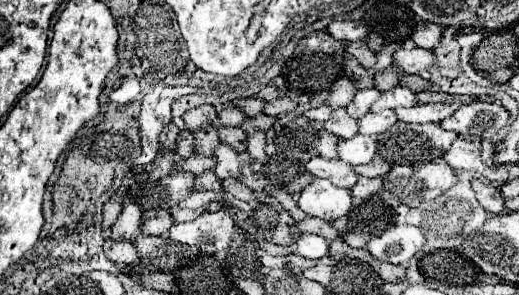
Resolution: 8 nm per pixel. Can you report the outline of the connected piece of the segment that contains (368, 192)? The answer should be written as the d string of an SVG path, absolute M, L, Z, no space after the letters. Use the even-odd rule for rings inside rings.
M359 178L357 184L351 188L353 194L353 208L355 208L355 220L345 222L333 220L333 228L339 232L339 238L345 240L353 248L363 248L365 240L369 236L383 232L387 226L399 222L397 208L389 206L377 188L377 178Z

